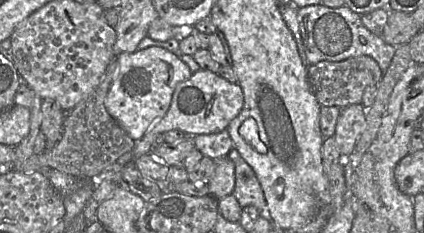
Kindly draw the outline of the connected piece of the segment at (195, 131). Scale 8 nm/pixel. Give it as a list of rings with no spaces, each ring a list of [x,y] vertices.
[[[200,69],[188,80],[176,86],[166,115],[156,122],[142,139],[135,141],[132,150],[133,159],[149,154],[155,138],[170,130],[181,130],[187,135],[214,134],[227,130],[231,121],[240,114],[243,106],[244,93],[238,83],[230,83],[218,73]]]

